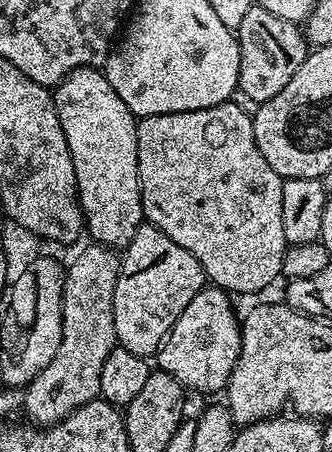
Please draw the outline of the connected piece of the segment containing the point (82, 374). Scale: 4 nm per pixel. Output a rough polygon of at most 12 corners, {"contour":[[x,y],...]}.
{"contour":[[117,249],[67,265],[62,342],[24,389],[33,425],[100,396],[115,350]]}

